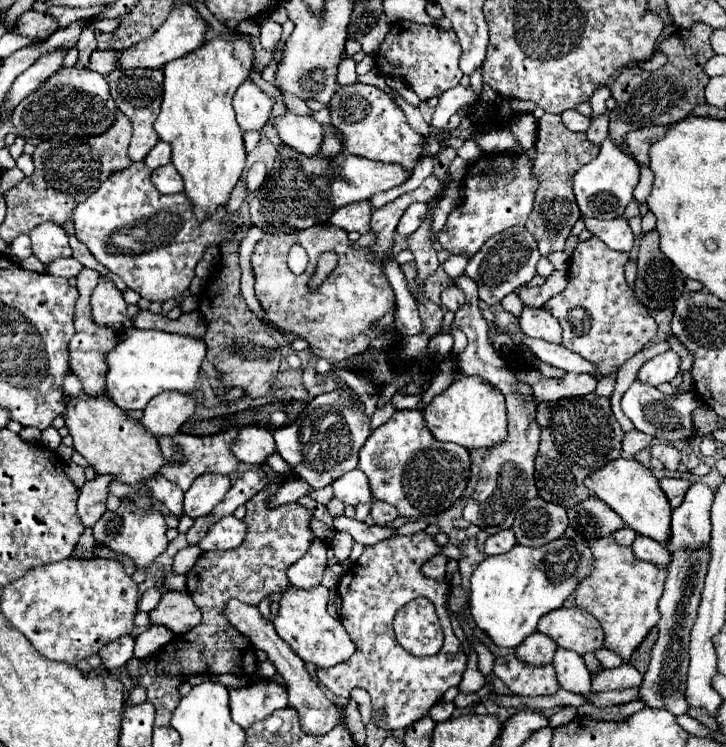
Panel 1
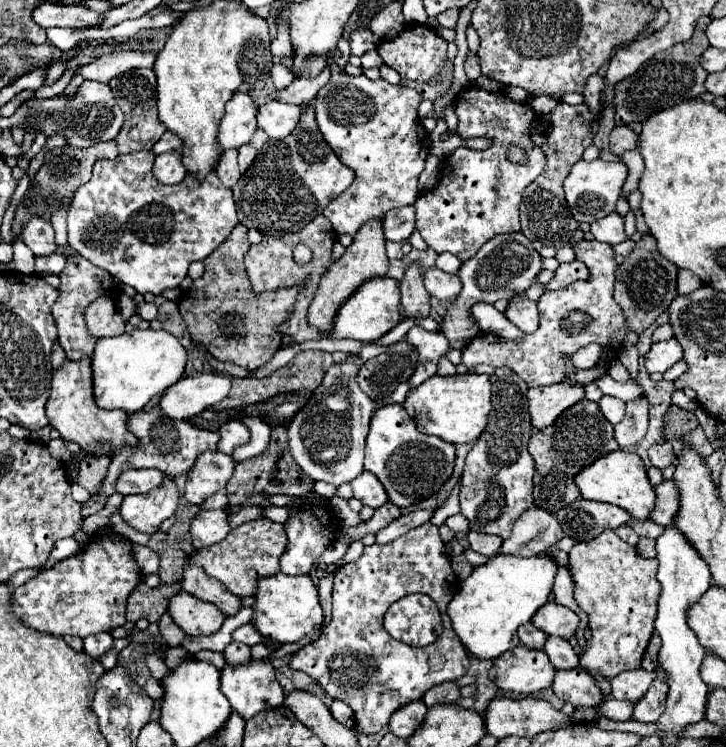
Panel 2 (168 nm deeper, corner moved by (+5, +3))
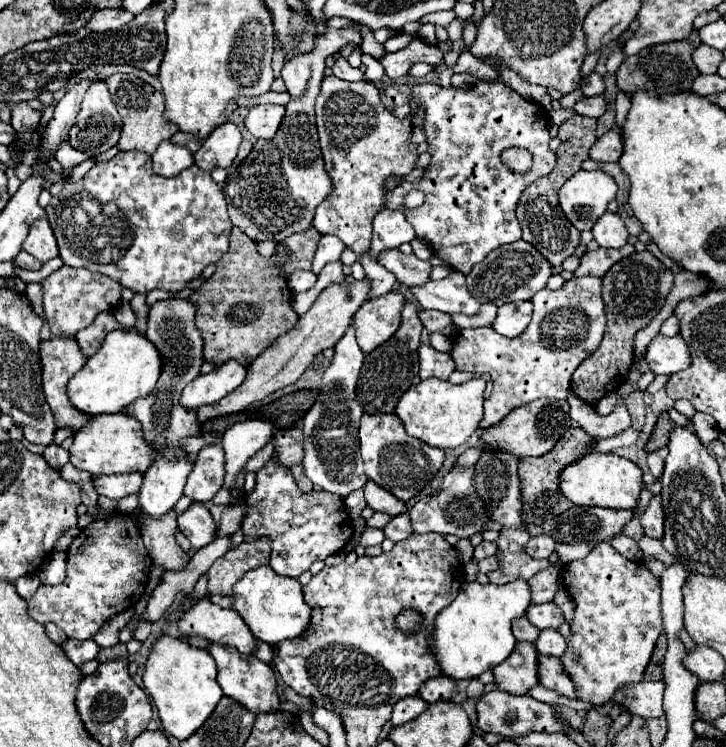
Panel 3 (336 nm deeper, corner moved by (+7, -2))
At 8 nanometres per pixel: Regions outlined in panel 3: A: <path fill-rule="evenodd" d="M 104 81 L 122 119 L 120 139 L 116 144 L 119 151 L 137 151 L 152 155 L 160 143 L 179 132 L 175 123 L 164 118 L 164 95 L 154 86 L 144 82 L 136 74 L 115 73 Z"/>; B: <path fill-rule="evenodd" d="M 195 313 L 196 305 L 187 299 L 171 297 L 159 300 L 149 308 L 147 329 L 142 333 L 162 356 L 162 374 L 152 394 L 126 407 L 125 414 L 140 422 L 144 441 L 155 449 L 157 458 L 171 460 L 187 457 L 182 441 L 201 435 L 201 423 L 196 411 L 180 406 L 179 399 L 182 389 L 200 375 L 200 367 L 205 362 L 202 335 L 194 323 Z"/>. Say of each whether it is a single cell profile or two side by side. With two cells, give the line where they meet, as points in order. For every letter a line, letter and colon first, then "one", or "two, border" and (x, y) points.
A: one
B: one

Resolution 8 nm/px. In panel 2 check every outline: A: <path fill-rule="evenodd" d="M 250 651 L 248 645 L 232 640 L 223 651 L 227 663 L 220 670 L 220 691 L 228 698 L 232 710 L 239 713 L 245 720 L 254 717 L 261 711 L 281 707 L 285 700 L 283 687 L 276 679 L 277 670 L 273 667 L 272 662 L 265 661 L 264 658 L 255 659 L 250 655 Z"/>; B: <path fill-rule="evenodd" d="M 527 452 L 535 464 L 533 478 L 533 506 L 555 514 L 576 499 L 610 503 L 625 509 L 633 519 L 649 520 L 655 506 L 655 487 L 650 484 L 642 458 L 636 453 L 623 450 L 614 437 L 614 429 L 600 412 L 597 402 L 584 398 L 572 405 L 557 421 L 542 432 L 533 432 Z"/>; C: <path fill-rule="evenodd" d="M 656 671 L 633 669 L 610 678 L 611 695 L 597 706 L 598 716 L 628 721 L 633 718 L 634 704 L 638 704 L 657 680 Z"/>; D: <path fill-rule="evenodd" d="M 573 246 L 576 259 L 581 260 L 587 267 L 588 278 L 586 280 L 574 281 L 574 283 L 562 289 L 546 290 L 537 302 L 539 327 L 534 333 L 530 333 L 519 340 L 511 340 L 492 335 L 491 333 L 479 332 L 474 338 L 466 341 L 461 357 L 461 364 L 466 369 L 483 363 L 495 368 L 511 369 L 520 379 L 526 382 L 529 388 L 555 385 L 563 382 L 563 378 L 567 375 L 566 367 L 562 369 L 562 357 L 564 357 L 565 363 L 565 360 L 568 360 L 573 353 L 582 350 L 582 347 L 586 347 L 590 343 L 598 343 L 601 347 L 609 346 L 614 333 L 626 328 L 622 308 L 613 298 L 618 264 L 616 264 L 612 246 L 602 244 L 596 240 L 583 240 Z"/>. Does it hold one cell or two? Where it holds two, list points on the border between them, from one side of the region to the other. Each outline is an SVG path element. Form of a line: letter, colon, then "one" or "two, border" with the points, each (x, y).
A: two, border (252, 657), (239, 664), (227, 662)
B: two, border (621, 448), (611, 450), (600, 456), (582, 468), (573, 477), (573, 482), (581, 497)
C: two, border (610, 696), (628, 700), (633, 704)
D: one

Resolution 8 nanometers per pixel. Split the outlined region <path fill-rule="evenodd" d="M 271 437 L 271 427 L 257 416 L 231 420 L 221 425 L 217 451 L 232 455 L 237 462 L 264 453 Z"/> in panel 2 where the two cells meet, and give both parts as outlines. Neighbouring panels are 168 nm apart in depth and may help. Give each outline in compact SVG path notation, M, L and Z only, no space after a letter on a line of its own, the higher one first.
M257 416L244 417L239 420L244 424L250 432L247 443L235 447L231 453L233 459L237 462L257 457L264 453L271 437L271 427L261 418Z
M239 420L227 421L219 429L217 451L230 455L235 447L247 443L249 437L250 432L248 428Z

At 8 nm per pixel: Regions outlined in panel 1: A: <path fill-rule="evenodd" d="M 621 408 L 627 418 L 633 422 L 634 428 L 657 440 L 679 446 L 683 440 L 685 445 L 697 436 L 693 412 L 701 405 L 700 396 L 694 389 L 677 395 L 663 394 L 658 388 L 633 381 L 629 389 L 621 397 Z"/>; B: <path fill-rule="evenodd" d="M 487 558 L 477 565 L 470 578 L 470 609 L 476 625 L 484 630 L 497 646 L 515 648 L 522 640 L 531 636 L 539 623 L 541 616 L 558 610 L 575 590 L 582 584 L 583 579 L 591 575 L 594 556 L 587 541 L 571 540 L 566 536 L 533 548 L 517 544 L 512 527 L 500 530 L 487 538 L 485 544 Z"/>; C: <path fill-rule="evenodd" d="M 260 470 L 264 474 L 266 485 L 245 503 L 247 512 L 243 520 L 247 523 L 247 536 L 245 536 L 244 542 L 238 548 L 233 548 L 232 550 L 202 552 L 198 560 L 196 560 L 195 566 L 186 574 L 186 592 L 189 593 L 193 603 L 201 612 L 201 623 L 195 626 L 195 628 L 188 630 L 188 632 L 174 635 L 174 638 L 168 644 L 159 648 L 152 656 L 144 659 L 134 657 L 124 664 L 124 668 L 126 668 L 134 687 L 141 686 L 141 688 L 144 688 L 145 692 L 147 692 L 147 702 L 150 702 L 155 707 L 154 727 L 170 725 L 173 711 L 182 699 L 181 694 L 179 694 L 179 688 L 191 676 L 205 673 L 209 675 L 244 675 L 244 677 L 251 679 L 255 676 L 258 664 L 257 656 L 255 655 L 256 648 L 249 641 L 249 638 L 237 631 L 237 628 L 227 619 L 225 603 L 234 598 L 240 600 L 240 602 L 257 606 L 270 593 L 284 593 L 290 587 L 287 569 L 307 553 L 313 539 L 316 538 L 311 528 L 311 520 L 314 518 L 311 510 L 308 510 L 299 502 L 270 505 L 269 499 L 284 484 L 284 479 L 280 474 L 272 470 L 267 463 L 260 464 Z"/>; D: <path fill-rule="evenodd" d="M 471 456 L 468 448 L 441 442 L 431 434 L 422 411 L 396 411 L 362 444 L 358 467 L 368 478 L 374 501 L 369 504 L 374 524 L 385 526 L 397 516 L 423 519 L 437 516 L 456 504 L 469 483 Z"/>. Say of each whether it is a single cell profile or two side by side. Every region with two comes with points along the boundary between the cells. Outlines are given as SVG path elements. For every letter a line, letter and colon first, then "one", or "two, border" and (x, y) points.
A: one
B: two, border (517, 544), (504, 553), (487, 555)
C: one
D: two, border (374, 501), (384, 500), (390, 503), (398, 515)

